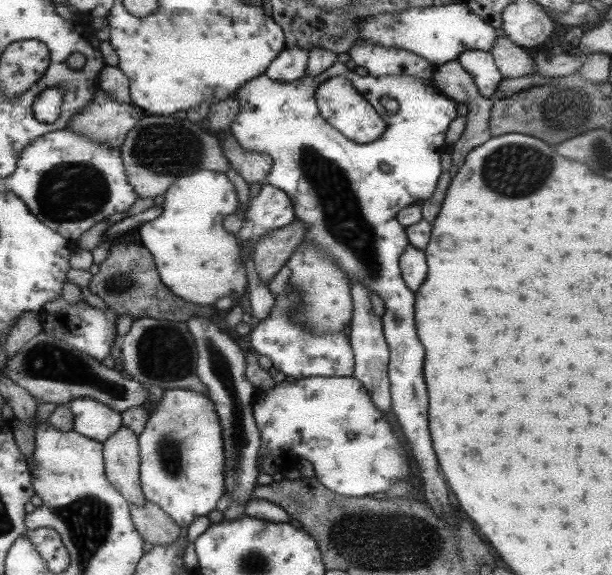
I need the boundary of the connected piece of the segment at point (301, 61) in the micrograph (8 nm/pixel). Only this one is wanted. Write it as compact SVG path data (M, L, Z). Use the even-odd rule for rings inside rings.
M286 46L271 62L265 74L276 82L294 82L306 74L308 51L298 46Z

